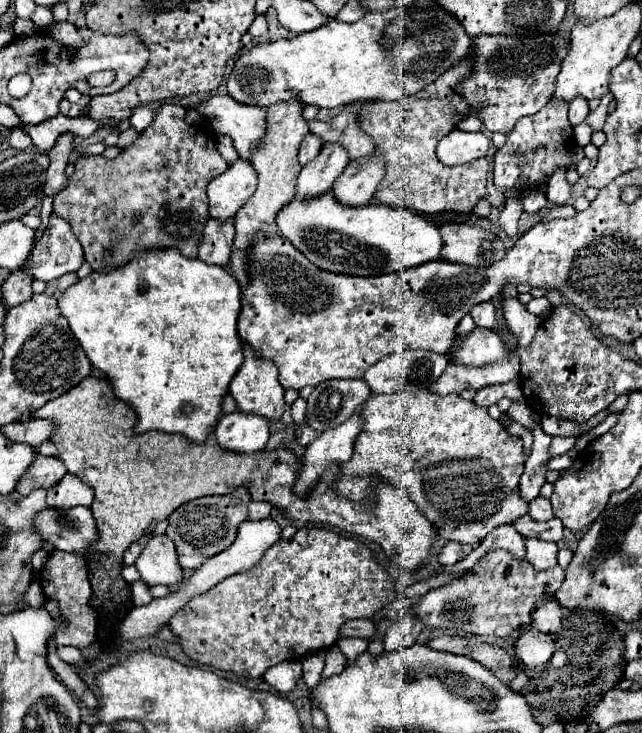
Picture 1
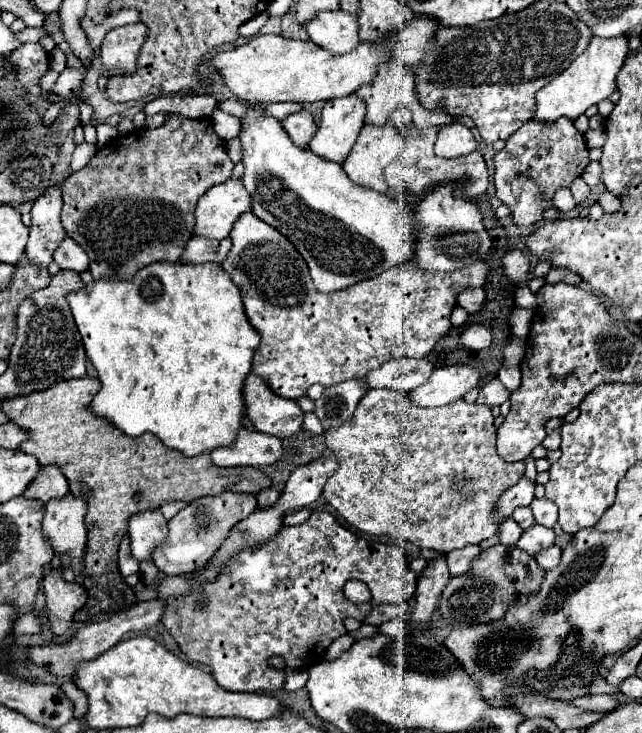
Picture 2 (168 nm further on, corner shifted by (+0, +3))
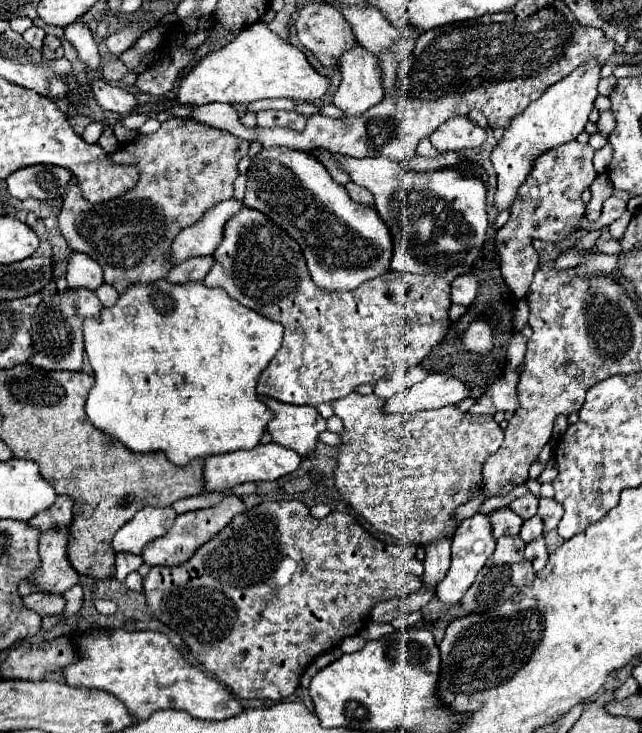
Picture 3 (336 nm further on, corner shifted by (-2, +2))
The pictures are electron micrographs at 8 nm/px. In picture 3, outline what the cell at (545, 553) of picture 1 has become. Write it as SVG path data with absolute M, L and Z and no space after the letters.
M531 517L523 523L523 529L519 533L519 537L525 541L525 543L531 543L535 537L541 537L543 535L543 521L541 517Z

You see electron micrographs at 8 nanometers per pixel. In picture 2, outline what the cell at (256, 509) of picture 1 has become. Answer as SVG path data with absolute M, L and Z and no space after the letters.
M265 488L263 492L257 494L257 500L259 500L259 504L263 508L269 508L269 506L273 506L279 500L279 492L275 488Z

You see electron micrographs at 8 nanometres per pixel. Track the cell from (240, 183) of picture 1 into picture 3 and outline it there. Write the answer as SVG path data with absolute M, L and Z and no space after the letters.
M227 199L207 209L207 213L195 225L183 229L175 237L171 245L171 263L177 265L179 261L185 261L189 257L211 255L223 239L223 229L227 221L235 213L239 213L239 207L243 207L243 201Z

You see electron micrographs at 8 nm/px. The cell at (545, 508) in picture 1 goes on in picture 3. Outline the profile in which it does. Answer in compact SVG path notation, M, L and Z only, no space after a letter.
M539 499L539 509L537 515L545 523L545 531L557 529L561 517L563 517L563 507L555 499Z

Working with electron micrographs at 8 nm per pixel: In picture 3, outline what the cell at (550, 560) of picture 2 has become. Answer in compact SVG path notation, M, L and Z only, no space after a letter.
M539 537L539 539L531 541L525 547L525 557L527 557L527 561L531 561L535 571L541 571L547 565L547 561L549 561L549 551L545 547L545 539Z

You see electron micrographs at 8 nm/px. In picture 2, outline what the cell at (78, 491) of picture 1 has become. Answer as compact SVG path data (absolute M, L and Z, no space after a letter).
M69 494L65 500L49 500L43 518L43 536L49 540L57 556L69 556L71 568L81 574L81 556L87 540L85 528L85 500L73 500Z

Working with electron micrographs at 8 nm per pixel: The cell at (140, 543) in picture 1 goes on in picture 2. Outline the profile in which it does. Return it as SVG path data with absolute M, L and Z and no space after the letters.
M125 536L121 540L121 546L119 546L119 572L123 576L129 576L129 574L137 574L139 572L139 560L135 560L133 554L131 554L129 536Z

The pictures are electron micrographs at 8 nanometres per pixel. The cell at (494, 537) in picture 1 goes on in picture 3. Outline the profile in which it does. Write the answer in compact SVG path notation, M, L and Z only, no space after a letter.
M497 509L491 513L491 521L493 521L493 537L499 539L503 535L511 535L517 537L519 529L523 525L523 519L513 513L511 509Z

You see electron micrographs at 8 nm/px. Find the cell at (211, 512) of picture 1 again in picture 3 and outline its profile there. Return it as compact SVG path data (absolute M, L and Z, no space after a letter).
M227 495L219 505L209 507L209 509L197 509L197 511L189 511L183 515L177 515L173 527L165 533L165 537L159 537L155 541L151 541L145 549L143 549L143 559L147 565L155 567L155 565L165 565L165 567L173 567L173 565L181 565L185 561L189 561L193 557L193 553L207 541L211 541L223 527L227 527L231 523L231 519L239 513L245 511L245 503L241 501L241 497L237 495Z

